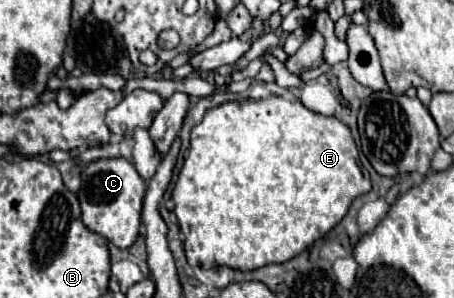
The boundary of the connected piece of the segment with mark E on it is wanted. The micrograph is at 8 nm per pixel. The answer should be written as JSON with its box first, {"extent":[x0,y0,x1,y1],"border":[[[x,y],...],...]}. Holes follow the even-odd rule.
{"extent":[173,81,371,270],"border":[[[253,81],[249,88],[249,98],[245,102],[227,102],[221,104],[217,108],[207,110],[205,118],[201,124],[197,124],[191,130],[191,146],[189,146],[189,154],[183,162],[183,168],[179,172],[179,178],[175,182],[173,188],[173,200],[175,200],[175,216],[179,220],[179,228],[185,234],[185,254],[187,254],[187,262],[191,266],[201,266],[201,268],[213,268],[213,266],[229,266],[235,270],[257,270],[261,266],[267,264],[281,264],[287,262],[291,258],[295,258],[297,254],[301,254],[307,246],[311,246],[315,240],[323,238],[331,228],[335,228],[343,216],[347,214],[351,202],[369,192],[371,190],[371,180],[363,176],[361,168],[359,168],[359,150],[353,139],[349,126],[341,124],[337,118],[327,118],[321,116],[317,112],[307,110],[298,100],[300,97],[299,88],[282,88],[275,82],[265,83],[262,81]],[[255,104],[255,112],[259,112],[257,116],[265,118],[263,122],[251,122],[251,110]]]}

